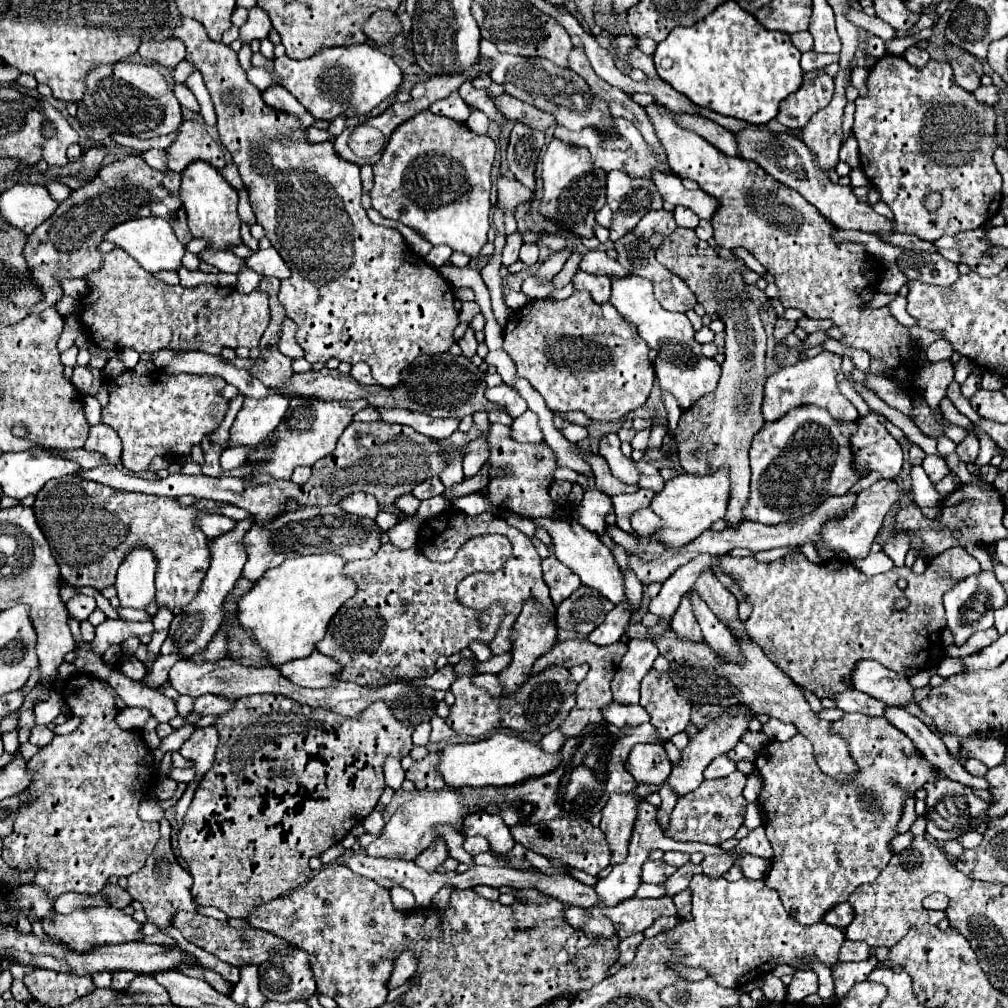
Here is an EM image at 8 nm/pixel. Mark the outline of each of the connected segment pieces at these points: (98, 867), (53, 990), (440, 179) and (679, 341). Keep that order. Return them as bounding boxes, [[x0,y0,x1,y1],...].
[[3,673,159,899],[23,969,95,1007],[371,111,497,259],[611,277,721,411]]

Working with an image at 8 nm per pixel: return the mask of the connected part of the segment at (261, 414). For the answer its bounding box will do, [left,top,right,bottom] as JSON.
[229,391,289,447]

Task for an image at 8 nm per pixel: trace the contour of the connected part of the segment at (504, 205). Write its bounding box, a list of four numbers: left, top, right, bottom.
[497,175,533,235]

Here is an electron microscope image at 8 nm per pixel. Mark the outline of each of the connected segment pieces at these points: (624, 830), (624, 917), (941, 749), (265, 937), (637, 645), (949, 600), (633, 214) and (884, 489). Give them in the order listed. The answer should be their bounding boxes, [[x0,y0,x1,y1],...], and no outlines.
[[599,793,639,863],[605,897,677,937],[883,705,991,791],[171,911,289,967],[611,639,659,703],[943,571,1007,645],[607,171,663,241],[813,481,903,559]]

